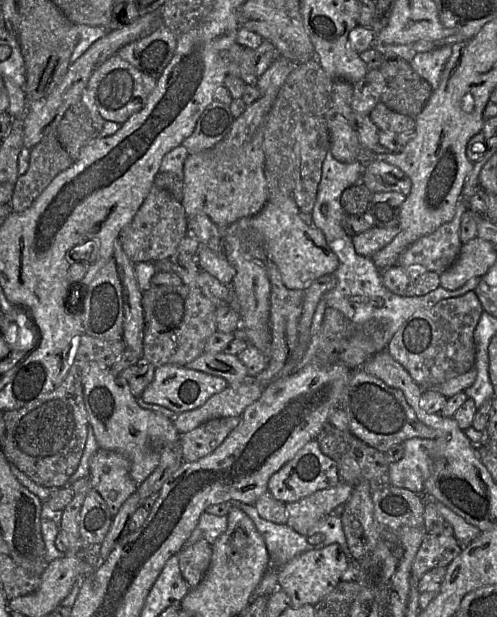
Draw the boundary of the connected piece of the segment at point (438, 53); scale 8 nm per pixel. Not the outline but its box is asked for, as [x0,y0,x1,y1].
[411,46,452,93]

